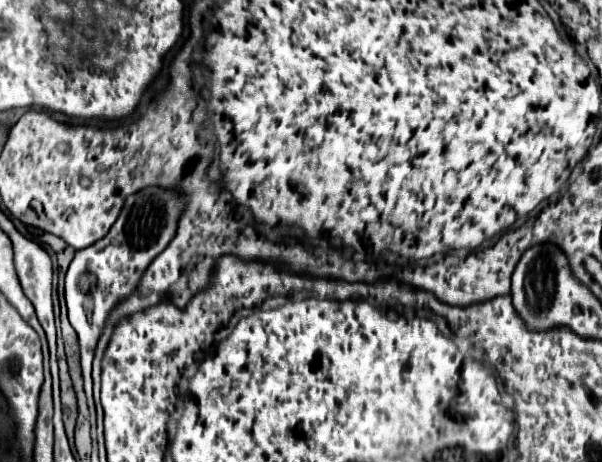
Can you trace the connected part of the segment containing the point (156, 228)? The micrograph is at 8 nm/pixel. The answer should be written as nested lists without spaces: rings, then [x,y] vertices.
[[[144,187],[124,201],[122,211],[106,237],[86,249],[76,251],[66,273],[66,305],[68,319],[80,339],[82,373],[92,371],[94,349],[110,309],[136,289],[152,259],[174,239],[178,219],[186,205],[188,195],[184,191],[172,187]]]

